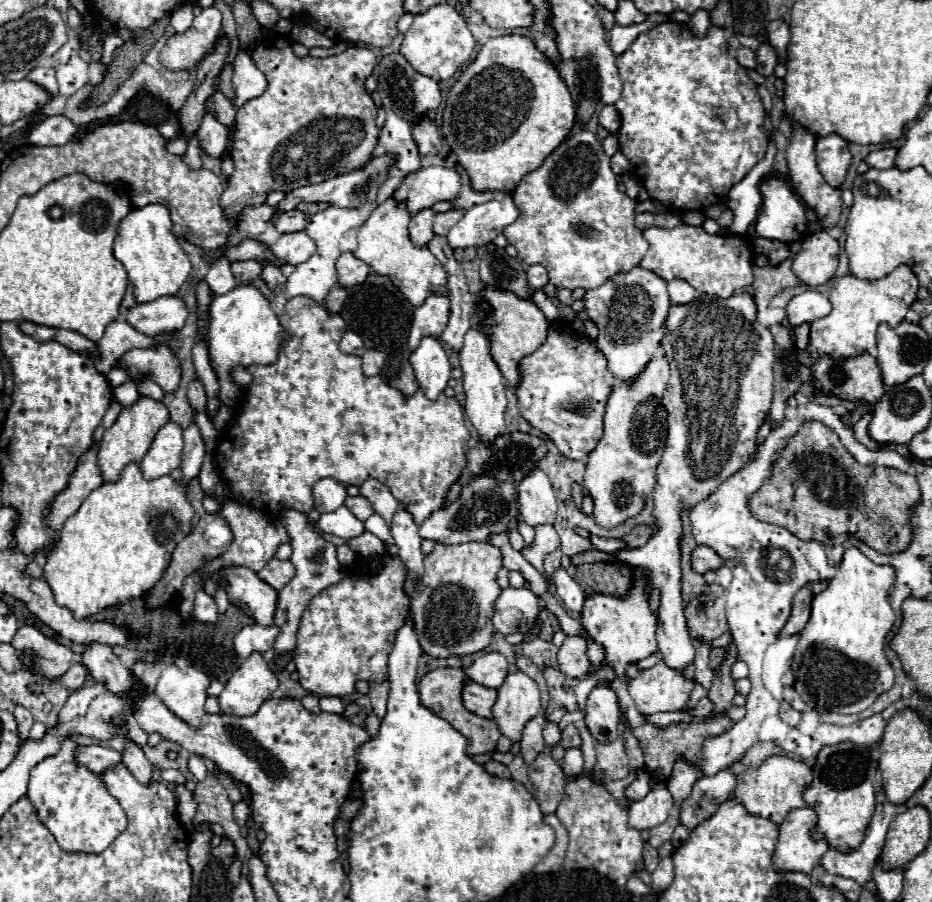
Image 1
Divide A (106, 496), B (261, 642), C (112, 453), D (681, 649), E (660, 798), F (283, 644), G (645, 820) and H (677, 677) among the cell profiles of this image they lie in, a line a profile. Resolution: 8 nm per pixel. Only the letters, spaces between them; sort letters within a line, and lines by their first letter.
A
B
C
D
E G
F
H

